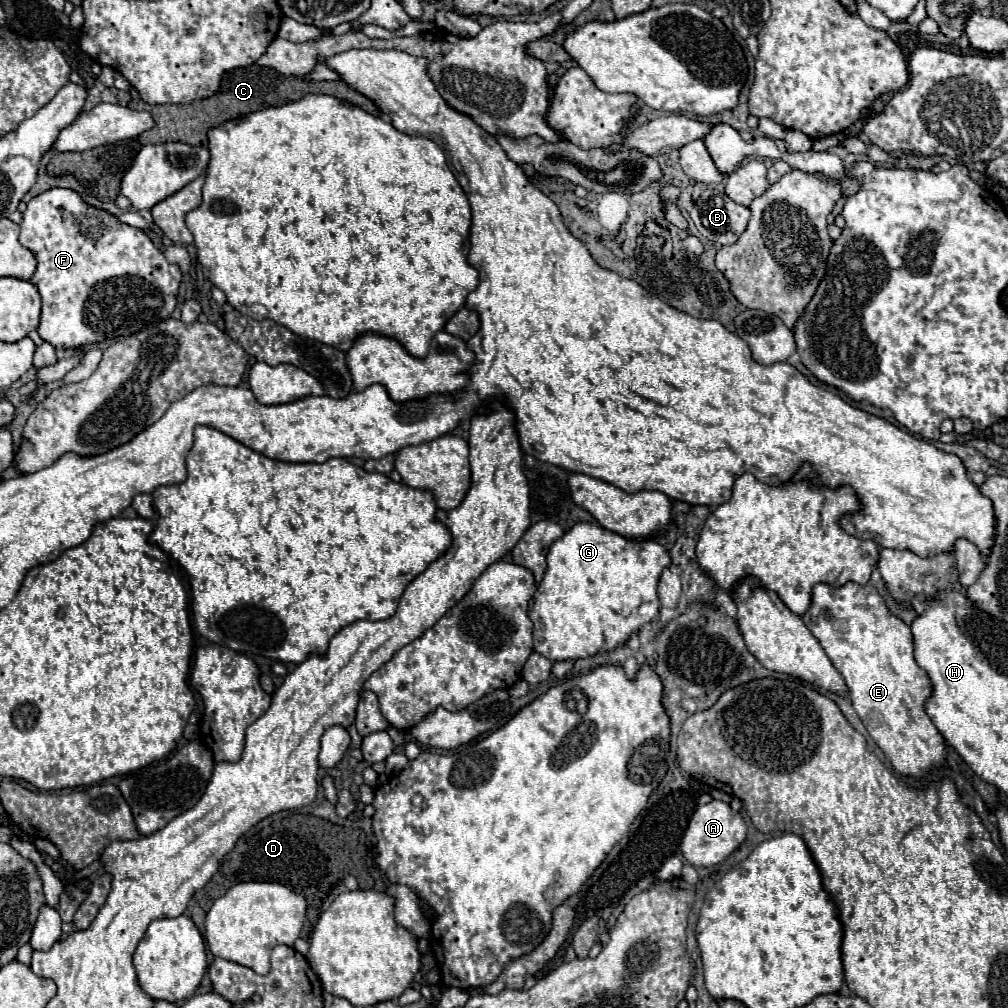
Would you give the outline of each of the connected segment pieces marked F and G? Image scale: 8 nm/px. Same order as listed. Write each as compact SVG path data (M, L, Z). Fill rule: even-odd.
M50 188L34 196L22 214L20 242L26 248L32 248L38 258L38 268L30 282L42 296L42 318L38 326L42 340L56 346L56 350L80 348L120 336L130 336L150 324L166 320L176 308L176 294L182 282L180 268L170 264L140 228L114 222L112 218L108 224L110 228L100 232L100 240L88 240L80 232L78 216L80 220L110 220L108 212L94 210L76 190L70 188Z
M580 522L580 524L574 524L560 540L556 540L548 552L548 568L546 568L546 574L542 578L542 582L538 584L538 590L532 598L532 606L530 606L530 618L534 622L534 650L538 654L542 654L544 658L552 660L552 662L560 662L560 660L578 660L578 658L590 658L594 656L596 652L610 652L614 648L618 648L620 644L624 644L634 632L638 632L644 624L652 622L656 612L660 610L660 600L658 600L658 578L662 574L662 570L670 564L670 556L668 552L664 550L662 544L658 544L654 538L650 540L628 540L620 534L614 534L598 524L588 524L588 522Z

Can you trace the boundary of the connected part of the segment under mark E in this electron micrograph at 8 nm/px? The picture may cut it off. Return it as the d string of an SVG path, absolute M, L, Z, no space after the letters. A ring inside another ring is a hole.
M852 582L842 588L816 584L812 606L802 620L818 638L834 668L844 676L856 714L890 758L892 768L902 776L922 778L930 770L946 766L946 742L926 714L932 682L914 660L910 626L888 612L876 588Z

